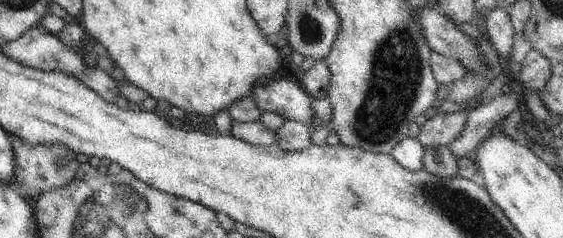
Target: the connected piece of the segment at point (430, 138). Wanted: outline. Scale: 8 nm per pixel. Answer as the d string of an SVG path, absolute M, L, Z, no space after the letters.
M467 111L438 112L428 120L421 120L414 128L413 136L425 148L430 145L449 145L464 128Z

